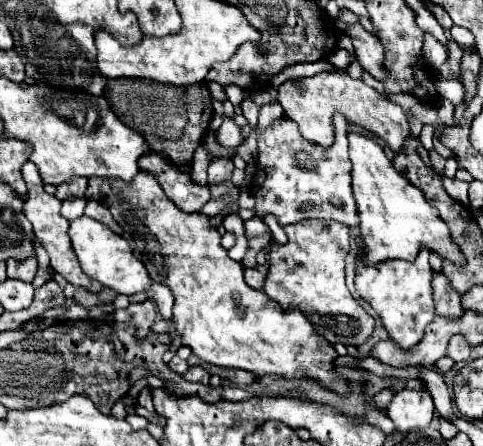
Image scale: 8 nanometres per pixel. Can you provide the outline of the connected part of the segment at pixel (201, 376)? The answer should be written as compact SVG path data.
M191 366L185 374L183 374L185 380L189 382L201 382L201 384L209 384L209 374L201 368L201 366Z

